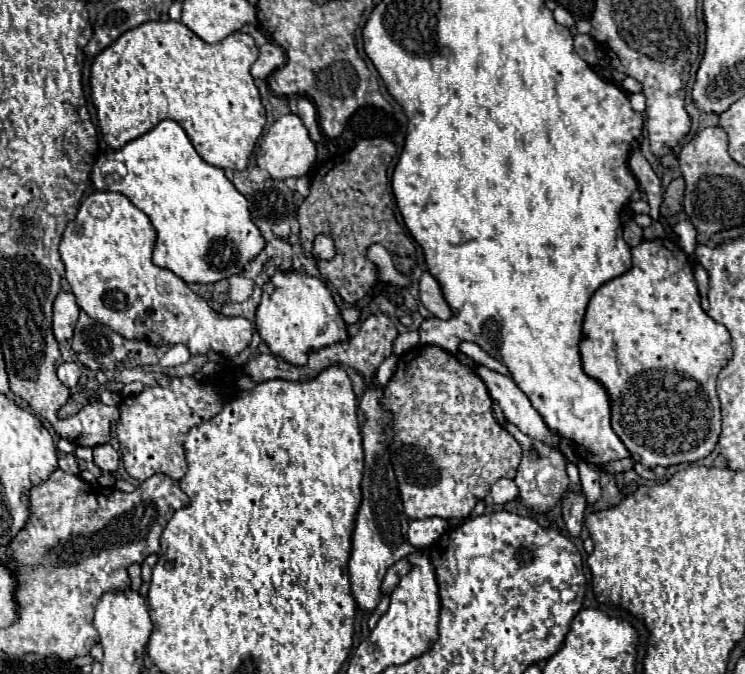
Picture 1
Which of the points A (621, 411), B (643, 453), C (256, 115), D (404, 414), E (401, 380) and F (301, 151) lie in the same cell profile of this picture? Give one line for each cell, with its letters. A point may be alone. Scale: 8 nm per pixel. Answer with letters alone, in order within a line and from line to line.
A B
C
D E
F

